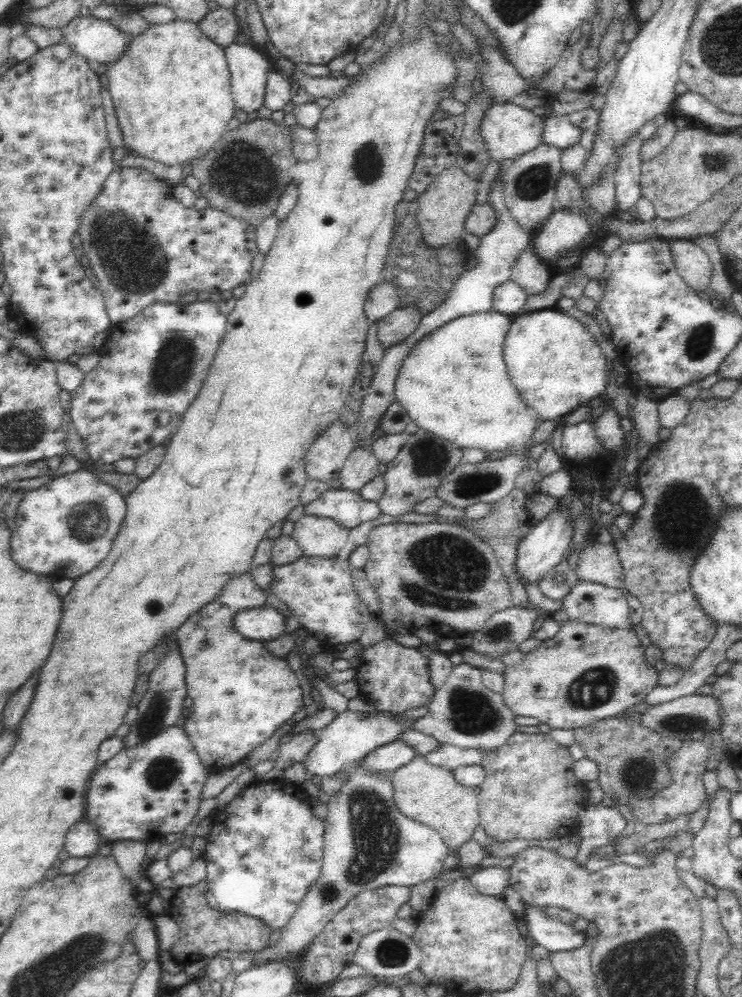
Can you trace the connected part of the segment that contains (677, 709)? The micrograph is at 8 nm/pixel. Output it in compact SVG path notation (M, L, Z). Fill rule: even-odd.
M696 693L659 706L652 705L643 715L642 721L646 727L650 727L667 738L678 738L683 742L690 740L705 742L707 737L721 733L723 707L718 698Z

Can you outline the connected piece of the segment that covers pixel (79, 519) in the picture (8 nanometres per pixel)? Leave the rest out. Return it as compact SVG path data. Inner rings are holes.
M78 470L72 473L63 475L57 474L53 476L45 485L27 491L23 500L20 502L17 508L17 515L15 518L16 526L11 534L11 555L14 562L18 563L23 569L29 570L36 574L43 574L52 577L53 580L60 580L60 578L77 579L81 574L89 573L90 570L94 570L103 560L108 556L113 540L116 538L118 531L121 529L122 523L125 520L127 512L127 504L125 496L116 487L105 483L93 472L86 470Z

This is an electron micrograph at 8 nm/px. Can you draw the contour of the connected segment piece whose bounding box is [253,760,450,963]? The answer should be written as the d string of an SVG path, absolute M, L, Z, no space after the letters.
M362 760L354 762L346 768L349 771L349 781L342 783L343 787L337 797L330 798L328 802L328 816L324 818L324 858L320 878L306 892L296 914L282 930L279 941L268 950L260 950L261 954L253 963L264 963L274 958L292 958L301 954L306 946L326 928L328 922L362 890L374 890L380 886L416 886L432 876L441 873L444 868L444 859L450 854L444 839L426 824L420 824L403 816L396 807L393 799L393 788L390 782L390 772L371 774L361 770L359 764Z

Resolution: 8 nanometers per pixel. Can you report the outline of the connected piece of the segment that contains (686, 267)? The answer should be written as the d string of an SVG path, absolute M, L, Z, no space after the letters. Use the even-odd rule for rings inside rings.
M672 239L676 269L684 282L695 292L706 292L712 282L713 264L702 248L688 239Z

